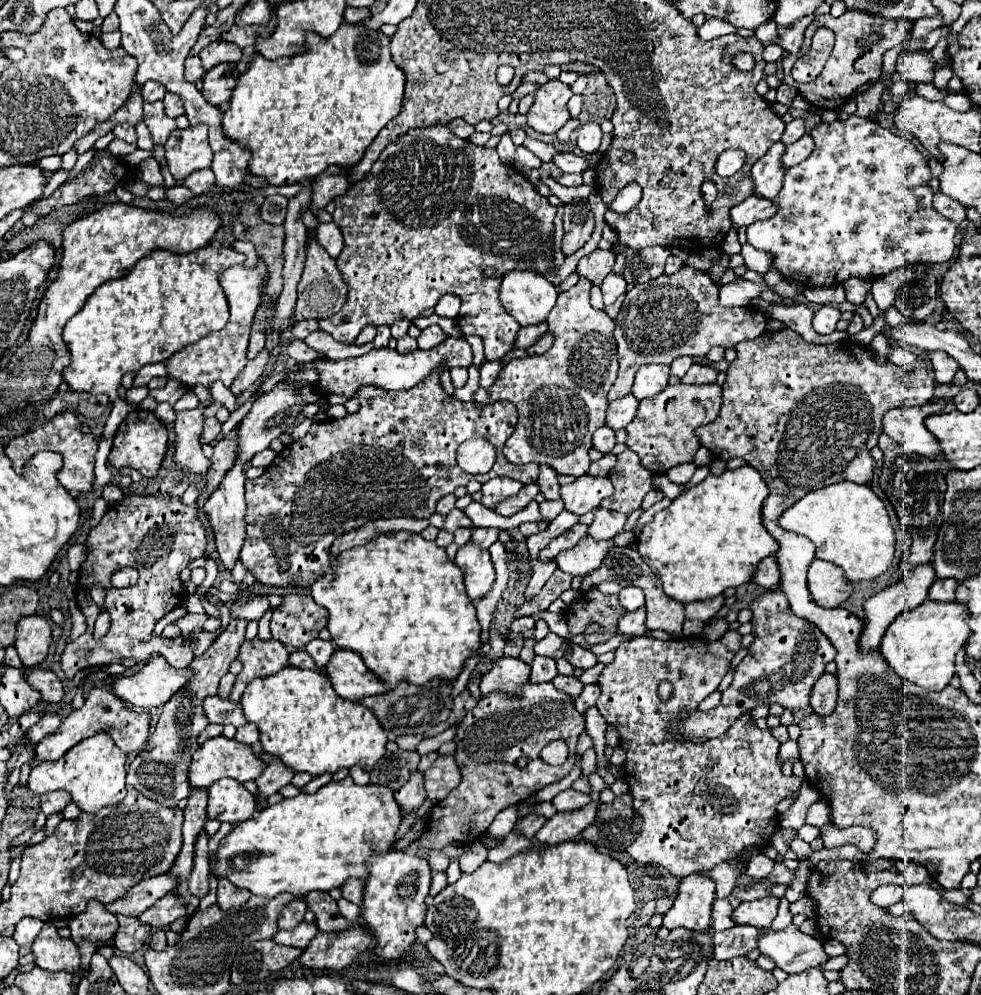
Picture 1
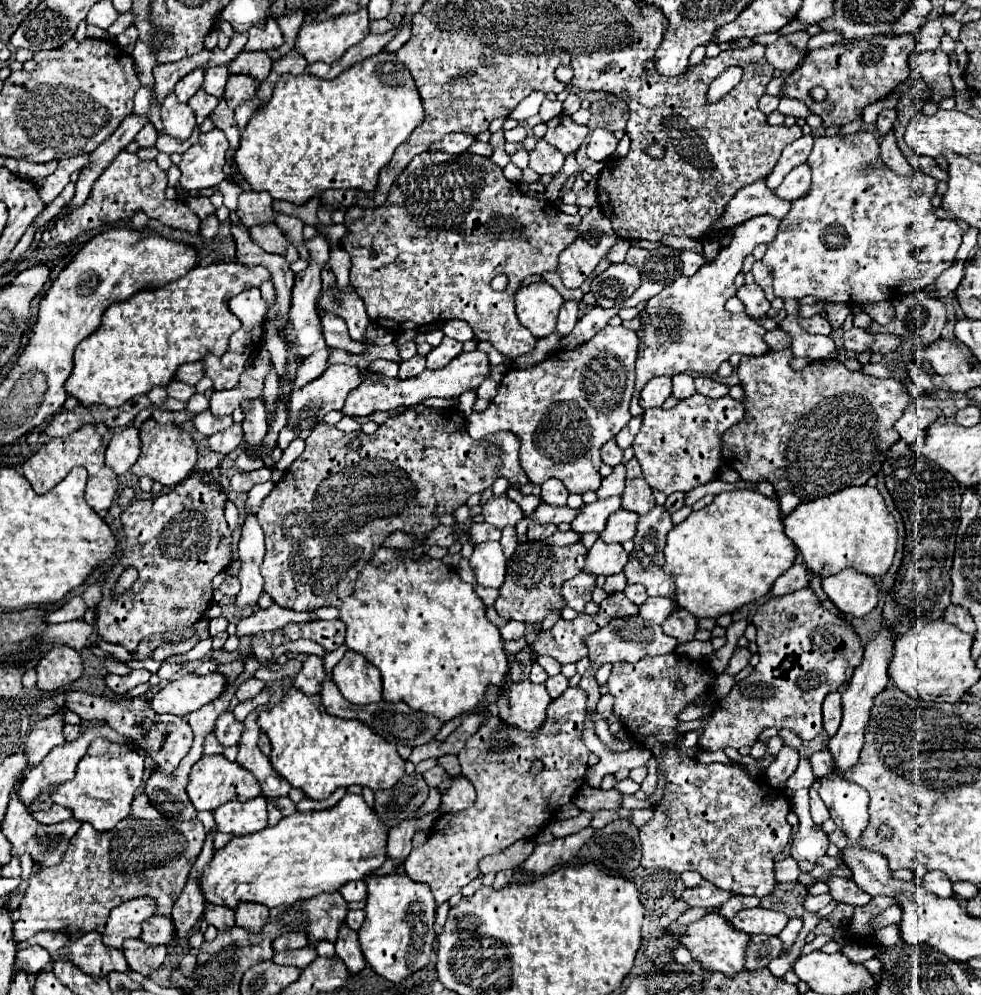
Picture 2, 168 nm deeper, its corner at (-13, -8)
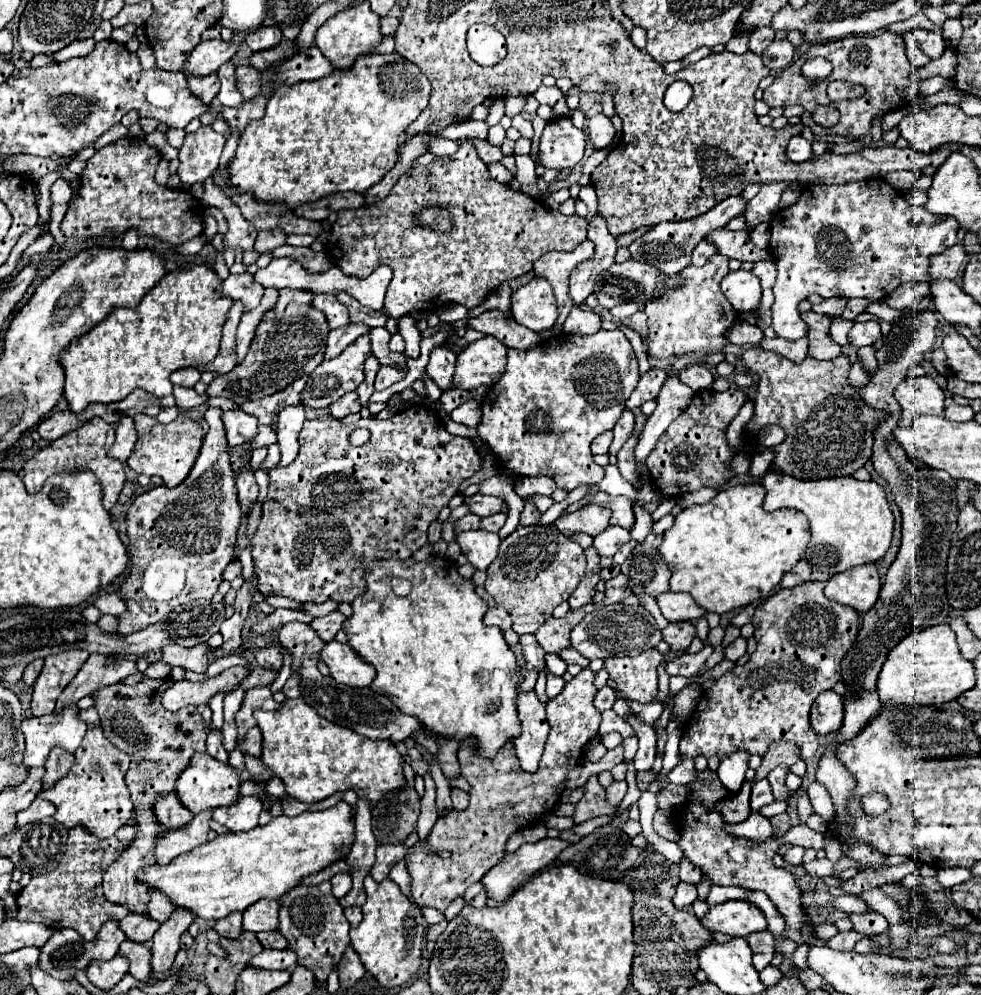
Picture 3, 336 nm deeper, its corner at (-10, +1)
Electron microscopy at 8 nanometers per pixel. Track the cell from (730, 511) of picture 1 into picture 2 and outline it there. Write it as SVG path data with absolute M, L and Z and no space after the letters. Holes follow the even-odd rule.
M734 489L718 493L708 507L692 511L678 523L666 537L664 557L662 569L676 583L676 603L700 619L732 613L738 607L764 597L772 589L772 583L794 563L796 547L784 535L776 497L766 497L752 489Z

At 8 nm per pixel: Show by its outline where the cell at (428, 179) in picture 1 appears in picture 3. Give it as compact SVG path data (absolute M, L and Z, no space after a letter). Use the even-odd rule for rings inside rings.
M461 138L459 150L453 156L433 156L423 154L413 160L409 172L405 172L389 196L369 208L359 210L341 210L337 212L337 222L331 226L327 238L327 252L335 266L341 268L347 276L365 278L377 266L387 264L393 270L393 280L387 290L385 310L391 318L401 318L411 310L435 310L435 306L445 304L463 304L467 310L477 308L485 296L497 288L501 282L523 276L533 268L533 262L551 252L561 250L569 252L577 248L587 238L585 218L563 216L559 212L549 212L539 200L529 200L523 192L511 190L507 184L491 180L487 164L479 158L475 146ZM423 206L443 206L451 210L453 230L439 234L429 228L419 228L413 224L413 210Z

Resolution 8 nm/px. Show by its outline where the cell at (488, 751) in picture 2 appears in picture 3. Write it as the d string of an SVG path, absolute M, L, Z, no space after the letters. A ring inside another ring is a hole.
M583 668L571 682L565 684L563 692L547 704L547 720L549 720L551 732L547 738L547 746L545 746L539 770L535 774L523 772L519 768L519 760L515 756L515 746L511 742L505 744L493 760L485 760L485 758L477 756L471 750L473 744L469 744L469 740L461 744L457 756L459 756L459 764L461 764L461 776L471 784L471 804L463 812L451 810L447 816L441 816L437 820L437 824L433 826L431 836L427 838L427 846L433 850L441 850L443 854L425 854L419 850L419 846L415 846L411 850L411 856L409 856L409 872L413 878L411 880L411 888L413 888L411 898L415 900L415 904L419 908L435 908L435 910L443 912L457 896L461 896L471 884L479 882L483 878L483 874L505 856L505 842L511 834L515 834L517 830L521 830L525 826L539 822L541 816L553 812L553 808L559 802L561 792L565 790L563 788L565 774L579 764L581 754L583 754L583 746L599 732L601 712L593 706L595 694L597 694L595 674L589 668Z

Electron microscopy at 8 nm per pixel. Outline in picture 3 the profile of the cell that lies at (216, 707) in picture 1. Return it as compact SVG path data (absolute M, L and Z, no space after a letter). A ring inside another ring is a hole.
M221 730L209 732L209 736L207 736L207 754L213 756L215 760L219 760L219 762L227 762L227 756L229 756L229 754L223 750Z

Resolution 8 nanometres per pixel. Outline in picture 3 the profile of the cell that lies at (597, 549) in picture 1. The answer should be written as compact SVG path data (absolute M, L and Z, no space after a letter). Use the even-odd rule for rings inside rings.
M609 526L607 530L603 530L599 536L593 538L593 546L597 550L599 556L609 556L613 558L615 552L625 544L629 542L631 536L629 536L629 530L621 528L621 526Z

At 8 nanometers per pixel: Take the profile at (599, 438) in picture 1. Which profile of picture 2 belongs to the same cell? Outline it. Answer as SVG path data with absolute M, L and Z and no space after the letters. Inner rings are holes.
M610 439L606 445L602 445L602 461L606 465L612 465L612 467L618 465L622 461L622 455L624 455L624 451L618 449L618 445L616 445L614 439Z

